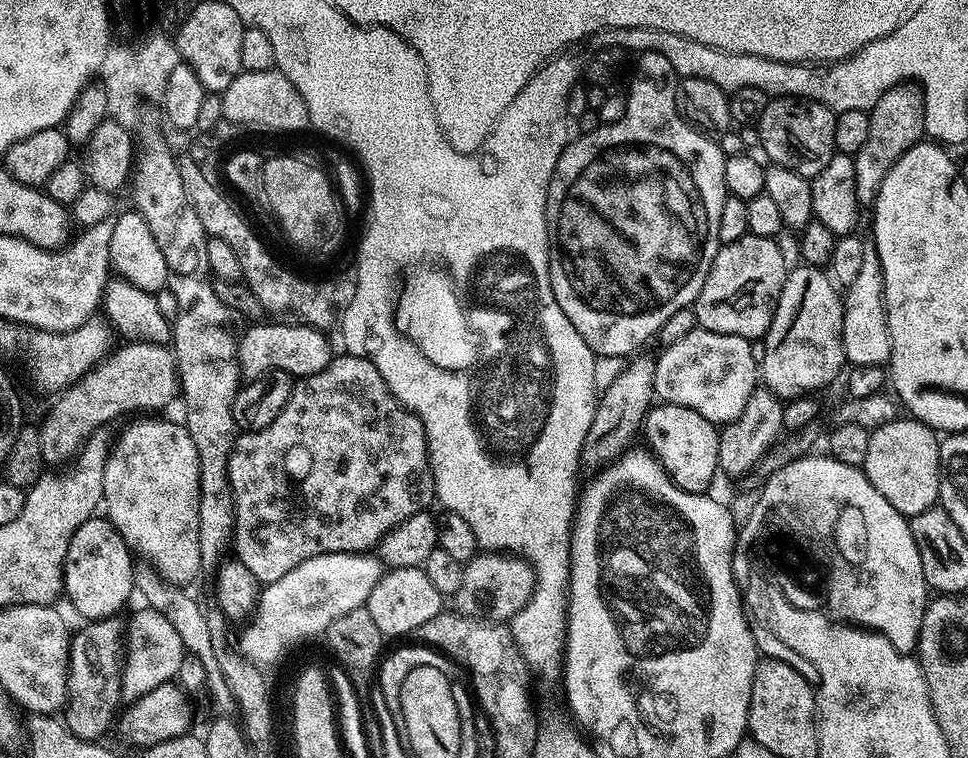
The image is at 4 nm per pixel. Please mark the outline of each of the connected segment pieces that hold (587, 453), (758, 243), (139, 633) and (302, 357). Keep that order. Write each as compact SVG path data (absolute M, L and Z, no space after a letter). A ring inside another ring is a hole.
M632 358L628 364L608 384L608 389L599 393L594 410L594 422L590 422L590 430L586 430L586 438L582 442L580 463L586 469L604 470L616 463L625 452L633 447L632 439L637 439L641 431L644 415L653 407L655 359L636 360Z
M749 234L738 238L738 242L720 245L694 305L695 323L699 327L751 341L768 335L782 286L790 271L783 250L776 243L773 238Z
M157 614L147 615L134 617L126 628L126 657L120 675L120 695L128 702L150 694L150 690L157 686L175 681L182 658L186 655L173 623Z
M256 322L245 327L240 337L240 366L249 377L260 376L270 370L289 372L294 378L318 374L332 361L334 349L328 345L325 333L304 324Z

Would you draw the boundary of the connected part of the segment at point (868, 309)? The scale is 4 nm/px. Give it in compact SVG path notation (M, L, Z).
M863 241L862 246L862 265L859 273L852 284L846 287L842 298L844 355L849 365L879 368L887 365L892 355L888 315L885 314L885 280L875 241Z

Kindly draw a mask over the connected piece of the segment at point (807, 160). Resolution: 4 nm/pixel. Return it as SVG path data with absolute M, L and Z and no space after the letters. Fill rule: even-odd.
M777 96L769 99L766 110L762 110L760 148L773 164L786 166L809 178L817 176L837 153L834 146L834 122L836 113L813 100L803 100L801 96Z

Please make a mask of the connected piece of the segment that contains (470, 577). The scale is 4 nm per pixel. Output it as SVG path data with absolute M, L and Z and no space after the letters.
M496 550L481 551L464 565L462 586L454 597L455 611L479 620L510 622L530 602L536 589L536 572L524 557L501 554Z

